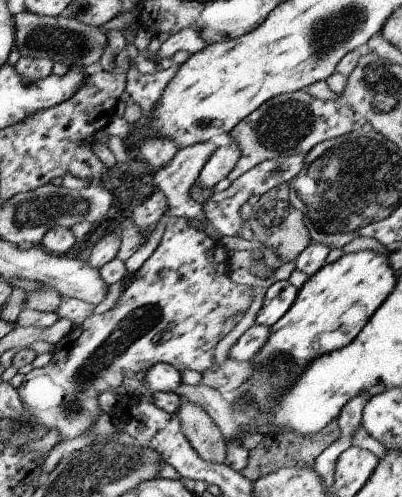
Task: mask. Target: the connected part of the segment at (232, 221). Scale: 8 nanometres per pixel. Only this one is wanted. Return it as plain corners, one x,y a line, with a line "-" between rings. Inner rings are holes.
287,156
271,158
270,160
262,161
242,173
236,180
233,180
229,186
221,191
212,193
210,198
207,198
200,208
204,213
204,219
212,227
215,232
221,236
235,236
239,227
247,226
246,223
241,223
239,218
239,207
246,203
251,195
261,195
263,192
269,191
272,187
278,186
280,183
288,182
294,178
294,175
301,169
303,156

